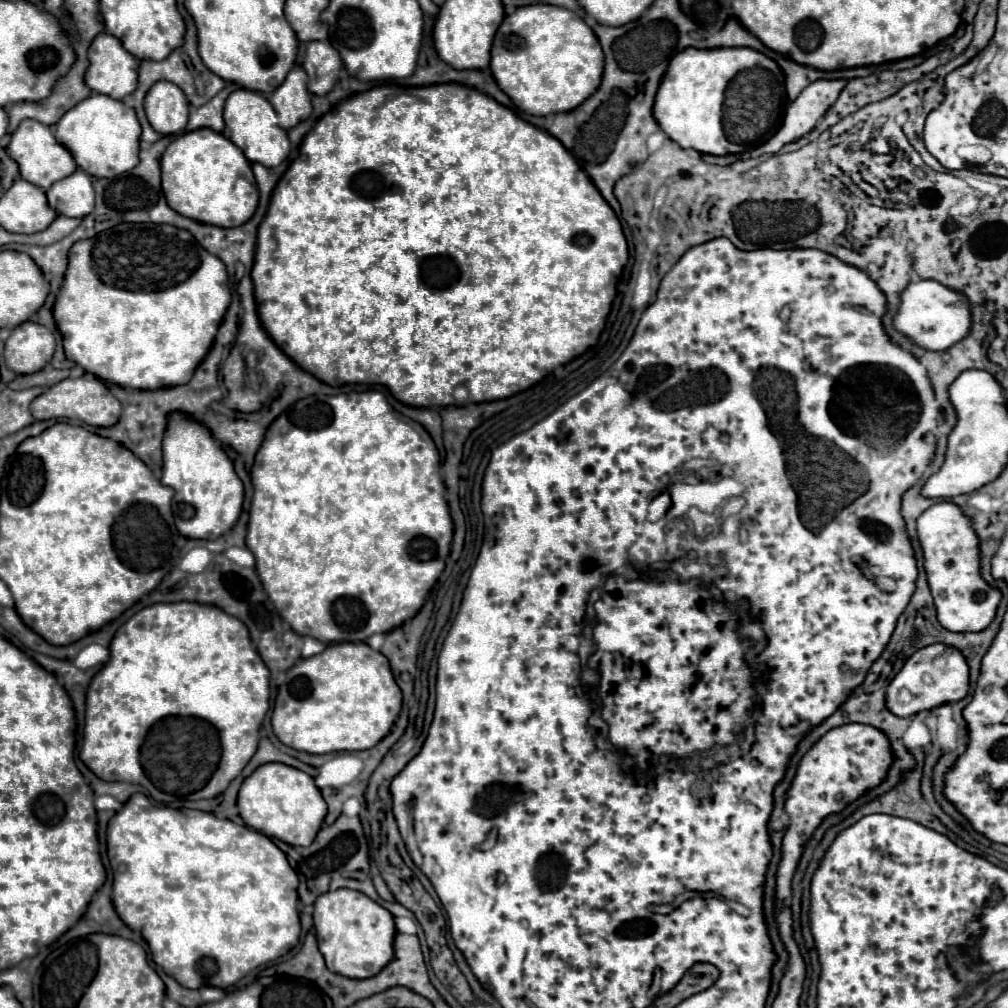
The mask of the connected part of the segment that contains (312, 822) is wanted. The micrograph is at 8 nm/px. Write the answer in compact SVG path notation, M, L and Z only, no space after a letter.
M277 762L263 764L249 778L245 778L239 790L237 806L239 816L249 828L291 846L309 846L327 814L327 804L313 778L293 766Z

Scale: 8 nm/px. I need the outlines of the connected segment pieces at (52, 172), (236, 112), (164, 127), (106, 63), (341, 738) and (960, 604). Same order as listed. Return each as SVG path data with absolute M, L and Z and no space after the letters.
M23 120L19 124L19 128L11 136L7 152L19 164L21 178L43 188L43 190L47 190L51 184L55 184L57 180L63 180L65 176L69 176L77 170L77 164L75 164L73 156L69 154L69 150L55 140L49 126L45 126L37 120Z
M245 88L235 90L225 102L223 120L231 132L231 142L243 150L247 160L271 168L279 166L289 156L287 132L277 126L277 114L264 94Z
M157 82L145 94L145 114L159 134L175 134L187 126L189 102L173 82Z
M101 32L91 42L87 56L89 68L85 72L85 84L93 92L121 100L137 88L139 60L115 36Z
M339 642L287 670L287 678L277 690L271 724L275 736L295 750L355 752L373 748L387 736L399 712L401 690L393 680L389 660L363 642Z
M939 502L917 518L917 534L941 626L951 632L979 632L987 628L1001 602L1001 590L989 586L981 576L981 552L977 552L977 534L969 528L969 518L957 504Z

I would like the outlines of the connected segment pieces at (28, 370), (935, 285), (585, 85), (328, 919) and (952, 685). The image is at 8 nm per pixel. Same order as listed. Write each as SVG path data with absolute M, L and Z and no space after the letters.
M19 324L5 342L5 362L15 374L33 374L41 370L55 352L53 334L37 324Z
M915 280L901 294L901 308L893 320L895 328L907 334L925 350L947 350L969 334L973 324L969 298L937 280Z
M551 4L521 6L505 16L491 48L491 72L499 88L527 114L569 112L601 82L603 52L593 30L571 10Z
M339 888L321 894L313 904L313 922L319 950L327 962L327 968L335 974L347 978L369 978L393 958L393 916L363 892Z
M931 644L917 650L893 678L887 688L887 708L901 718L915 716L917 712L937 708L941 704L959 702L969 692L969 664L965 656L947 644Z

